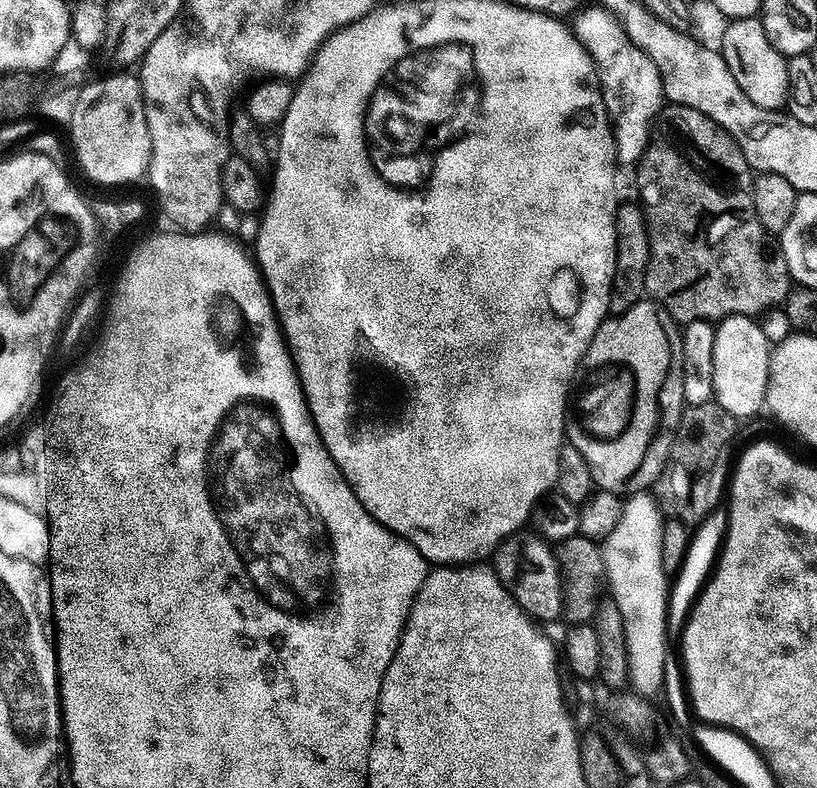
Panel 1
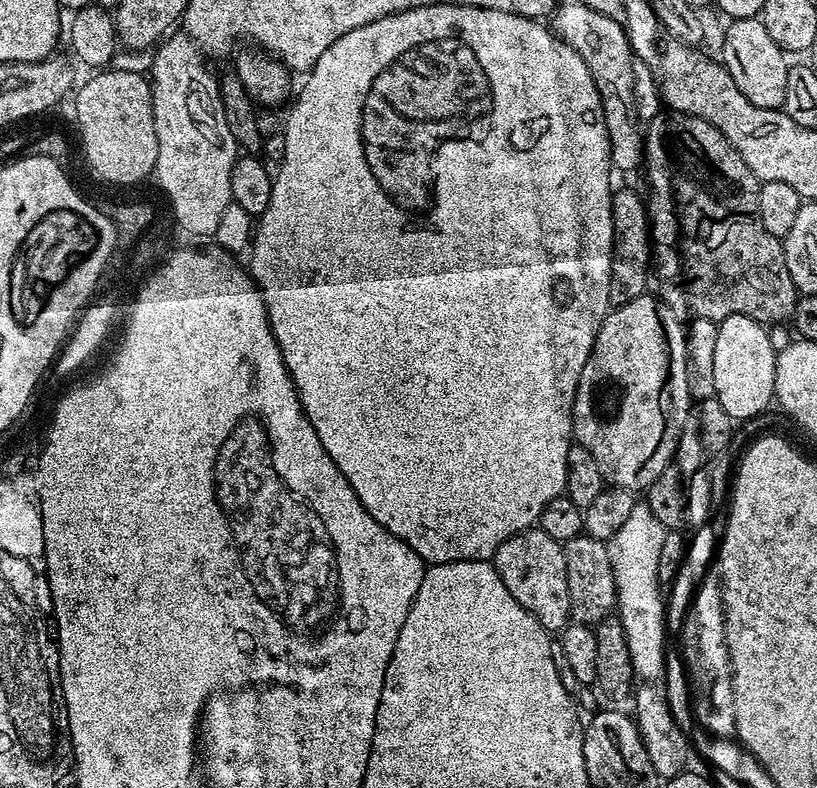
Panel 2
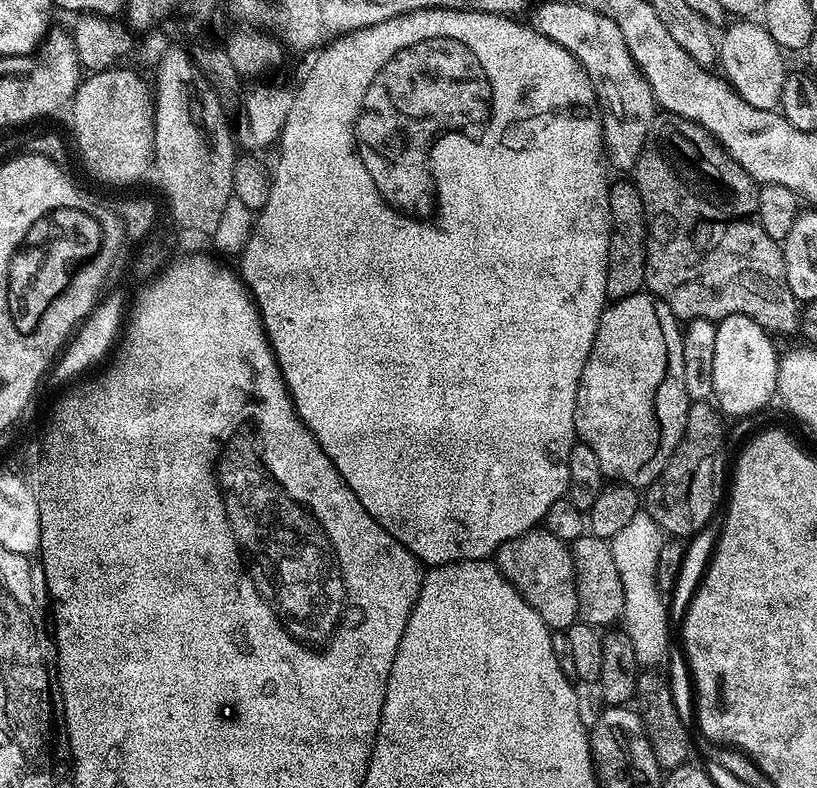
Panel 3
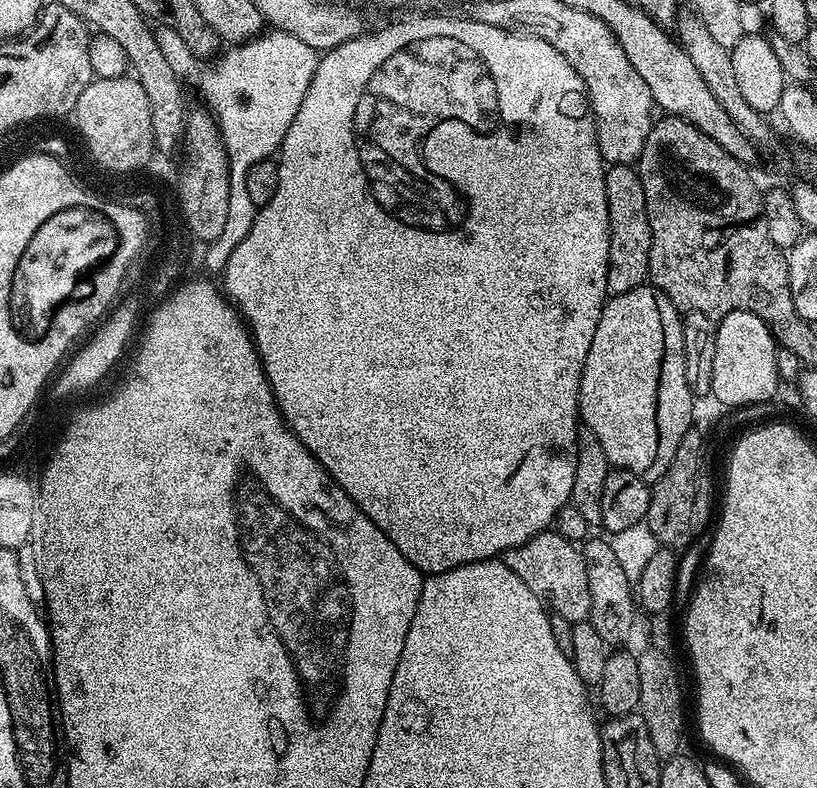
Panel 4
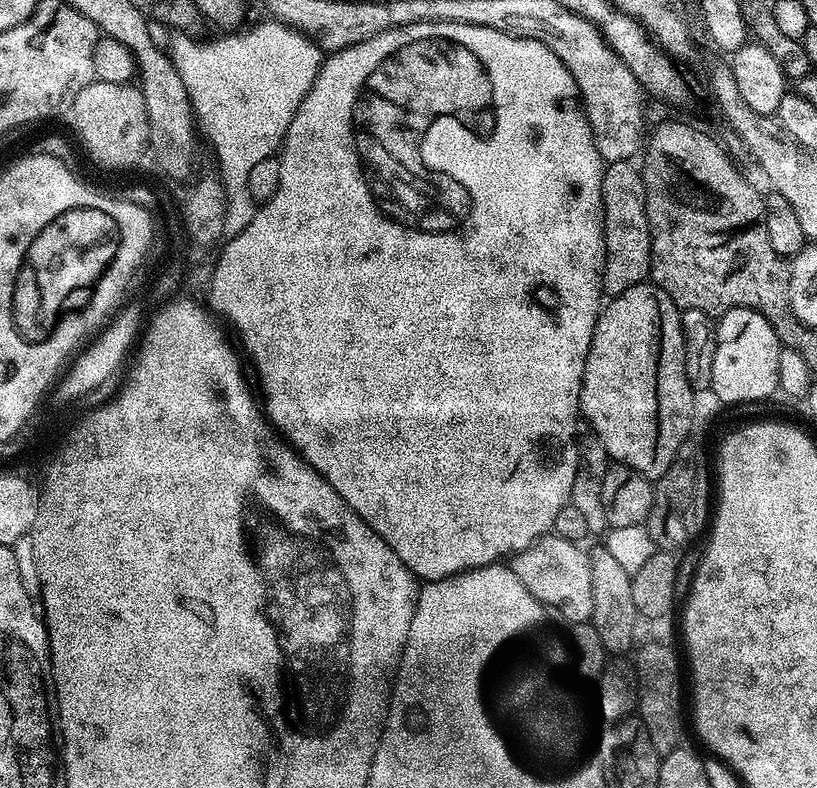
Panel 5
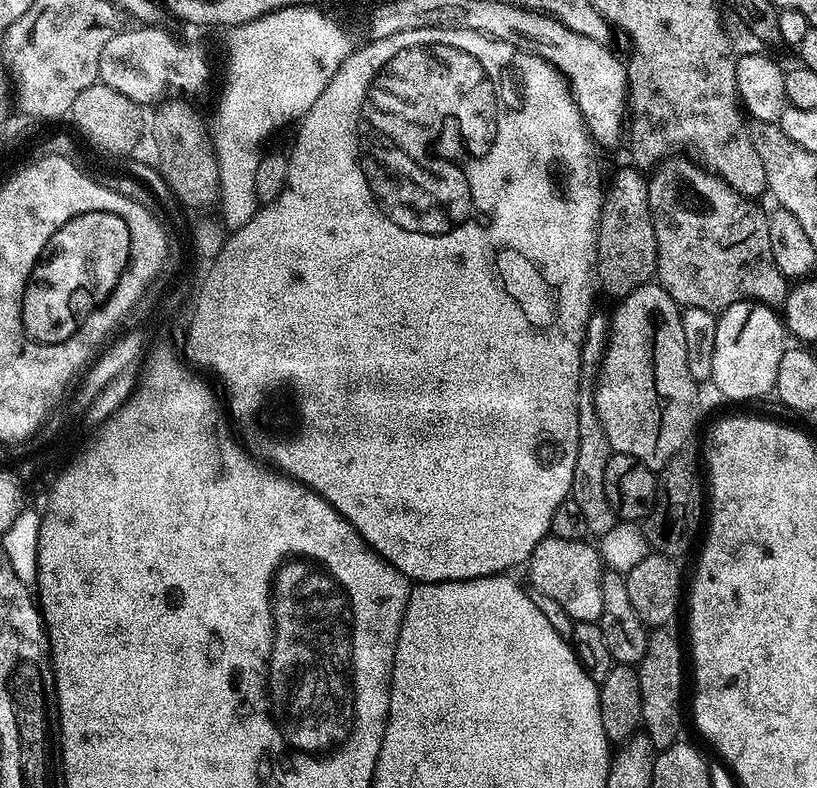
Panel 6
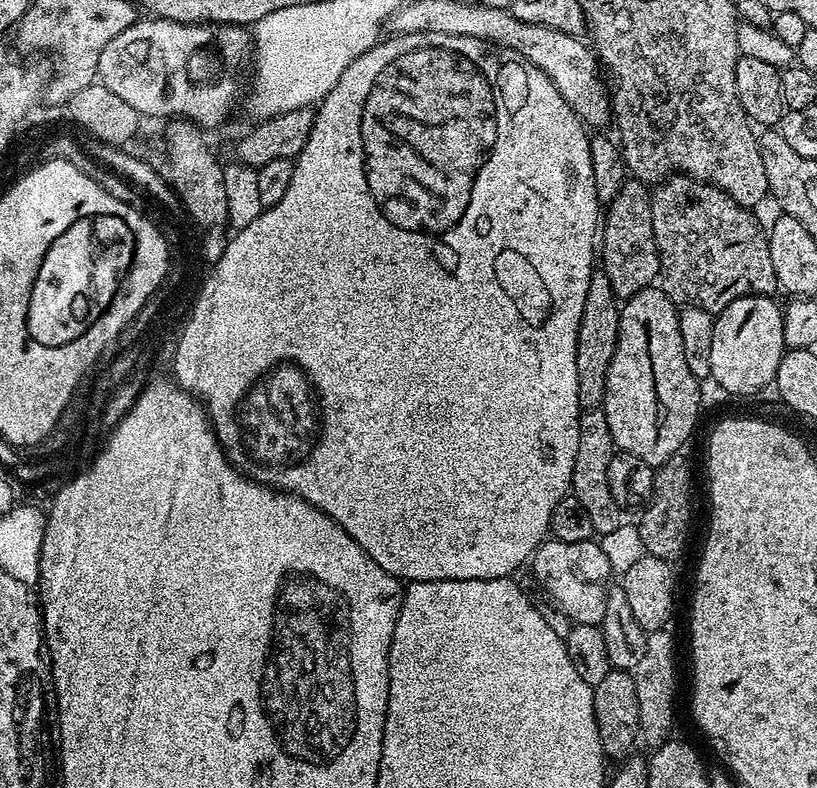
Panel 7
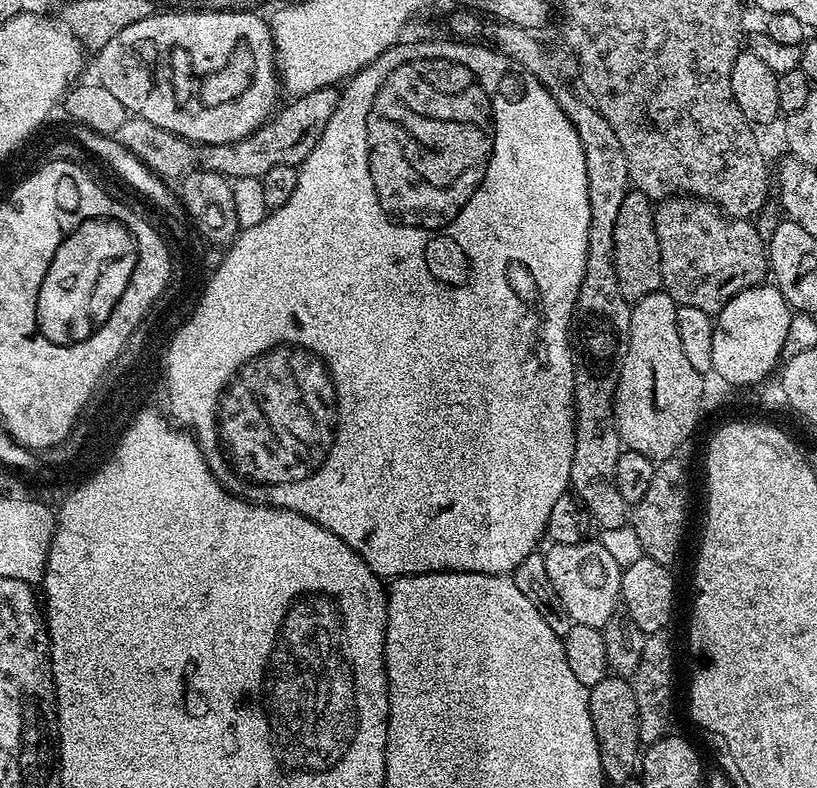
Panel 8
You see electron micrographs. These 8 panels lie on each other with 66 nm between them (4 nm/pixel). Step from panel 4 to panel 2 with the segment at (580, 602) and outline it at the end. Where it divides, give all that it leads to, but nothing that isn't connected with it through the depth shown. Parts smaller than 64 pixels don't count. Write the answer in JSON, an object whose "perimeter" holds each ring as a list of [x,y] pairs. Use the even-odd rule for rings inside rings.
{"perimeter":[[[533,526],[499,544],[490,563],[502,578],[506,590],[514,594],[518,603],[540,621],[544,629],[556,634],[568,627],[572,614],[572,595],[561,541],[550,538],[550,534],[546,534],[539,526]]]}

